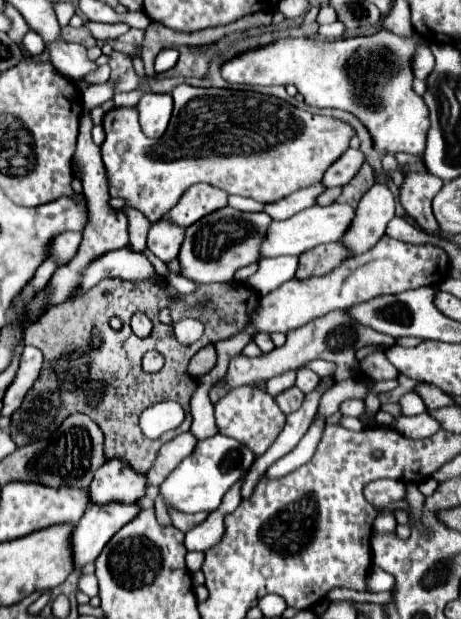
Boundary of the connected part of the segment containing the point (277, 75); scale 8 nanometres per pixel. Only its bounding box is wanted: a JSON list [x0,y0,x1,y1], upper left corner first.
[220,31,428,153]

